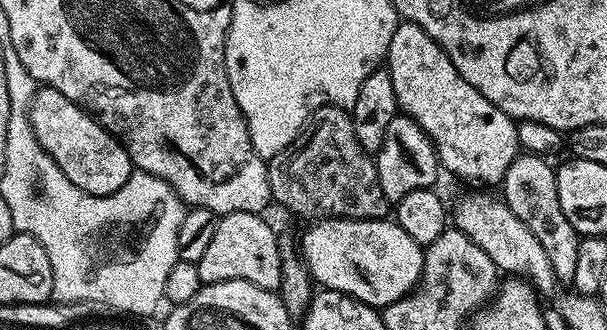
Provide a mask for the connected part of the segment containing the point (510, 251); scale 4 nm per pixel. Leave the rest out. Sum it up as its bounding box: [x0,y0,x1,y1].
[450,192,558,294]

